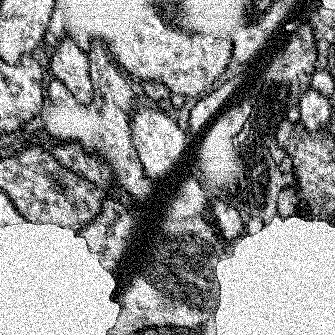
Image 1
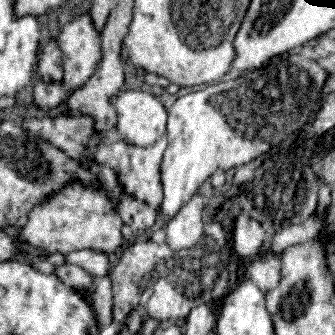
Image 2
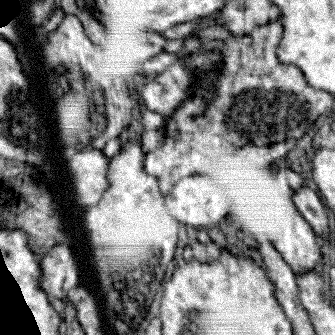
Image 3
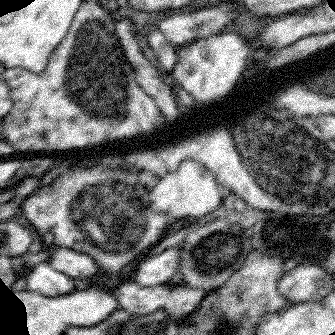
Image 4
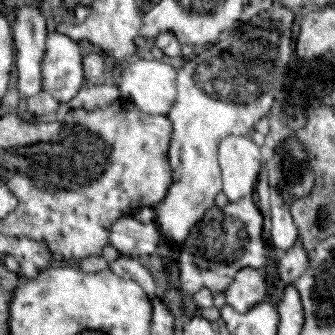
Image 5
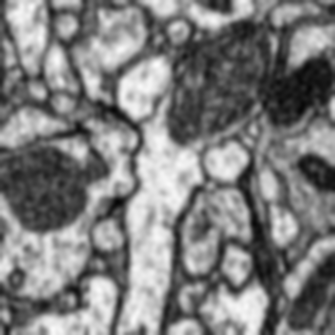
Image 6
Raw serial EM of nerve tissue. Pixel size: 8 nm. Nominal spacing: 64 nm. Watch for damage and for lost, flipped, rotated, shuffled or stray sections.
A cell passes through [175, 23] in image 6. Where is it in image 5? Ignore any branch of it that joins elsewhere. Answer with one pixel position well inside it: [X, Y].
[167, 43]

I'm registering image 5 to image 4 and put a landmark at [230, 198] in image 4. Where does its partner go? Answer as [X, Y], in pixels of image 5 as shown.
[254, 134]

